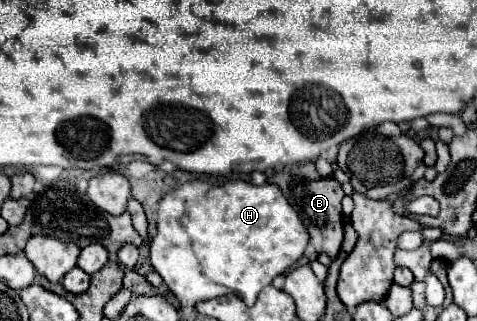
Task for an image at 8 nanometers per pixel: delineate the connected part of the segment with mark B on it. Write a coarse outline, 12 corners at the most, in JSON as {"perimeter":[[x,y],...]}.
{"perimeter":[[277,167],[267,181],[307,225],[317,253],[333,259],[343,243],[333,177],[309,181]]}

